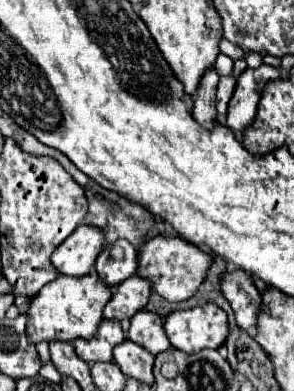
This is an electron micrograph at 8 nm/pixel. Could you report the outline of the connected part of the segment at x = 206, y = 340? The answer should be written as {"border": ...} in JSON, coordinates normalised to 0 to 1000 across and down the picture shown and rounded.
{"border":[[[735,775],[633,795],[585,795],[565,811],[565,857],[585,887],[626,903],[673,903],[701,887],[741,893],[776,857],[776,811]]]}

